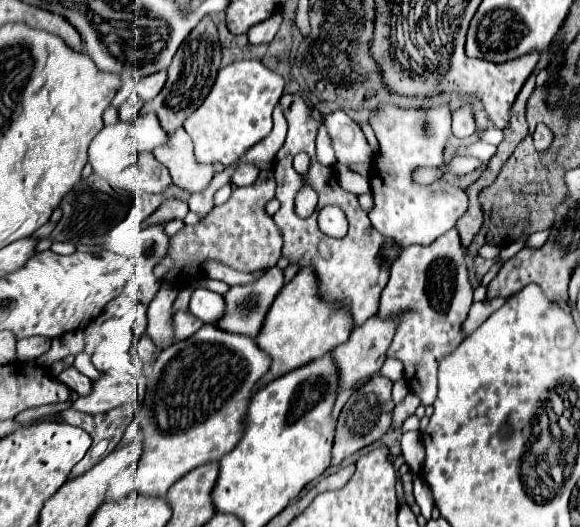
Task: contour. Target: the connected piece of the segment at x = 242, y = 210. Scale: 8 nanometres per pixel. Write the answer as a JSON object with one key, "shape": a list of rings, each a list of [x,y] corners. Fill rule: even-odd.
{"shape":[[[270,168],[262,170],[252,186],[236,188],[230,200],[216,206],[202,222],[194,226],[184,226],[170,240],[170,254],[154,266],[156,278],[164,280],[164,274],[176,272],[178,276],[196,278],[200,274],[202,260],[218,260],[240,272],[258,272],[272,268],[282,256],[282,234],[274,220],[266,214],[266,204],[274,198],[274,172]]]}

